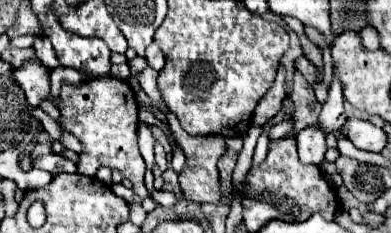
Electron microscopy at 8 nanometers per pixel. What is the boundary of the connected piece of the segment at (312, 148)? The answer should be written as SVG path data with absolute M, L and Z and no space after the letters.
M307 127L295 135L297 147L299 147L299 159L303 163L315 163L321 165L325 159L325 133L319 127Z

